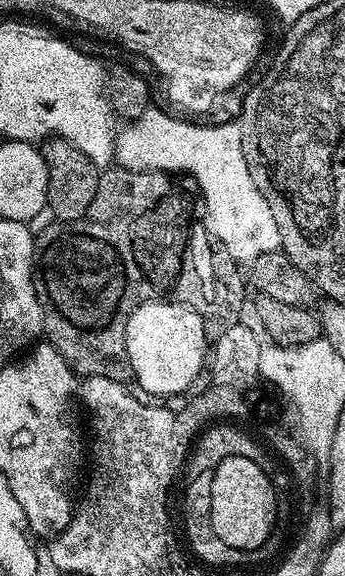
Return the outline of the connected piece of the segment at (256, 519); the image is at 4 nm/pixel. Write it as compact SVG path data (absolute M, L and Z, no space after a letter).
M229 456L212 471L210 480L210 520L215 536L231 548L254 552L265 545L277 525L275 488L266 472L244 456Z

